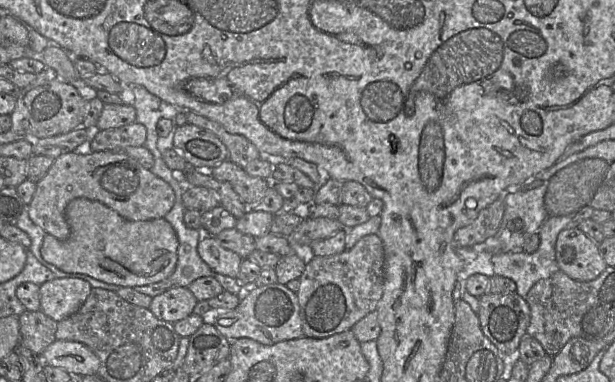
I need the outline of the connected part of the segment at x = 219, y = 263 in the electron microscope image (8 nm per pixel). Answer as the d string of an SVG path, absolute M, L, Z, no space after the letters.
M203 235L197 251L214 273L237 279L242 258L235 252L222 247L214 236Z

